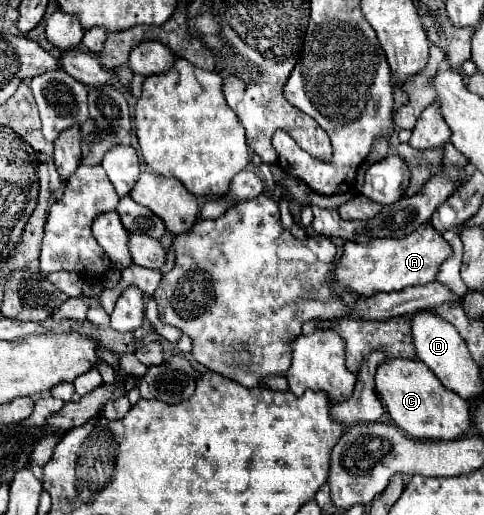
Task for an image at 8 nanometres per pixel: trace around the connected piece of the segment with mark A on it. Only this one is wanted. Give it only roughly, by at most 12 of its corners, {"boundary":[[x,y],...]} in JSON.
{"boundary":[[430,224],[346,242],[334,282],[360,298],[434,282],[450,244]]}

